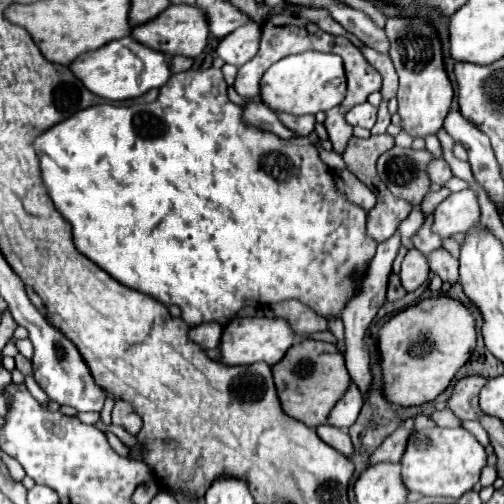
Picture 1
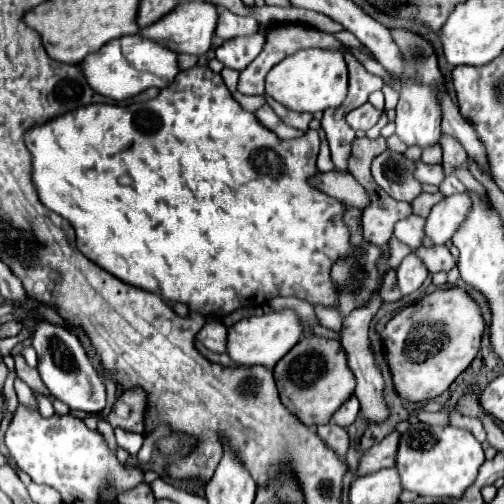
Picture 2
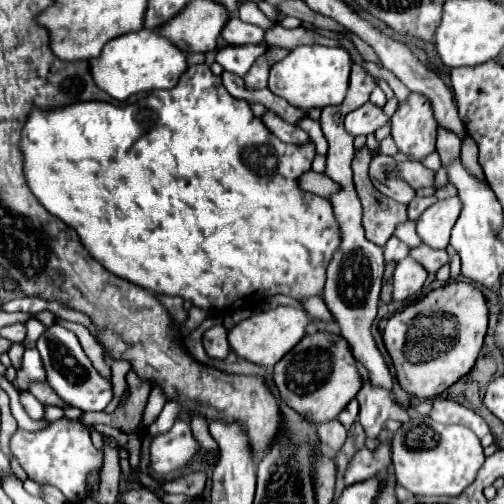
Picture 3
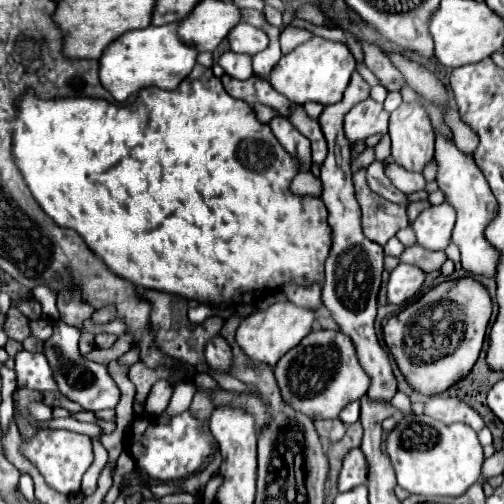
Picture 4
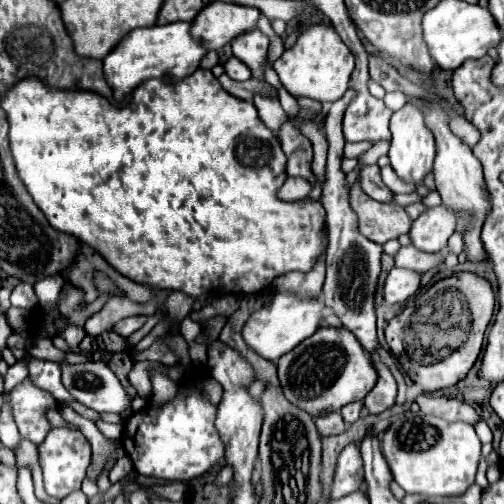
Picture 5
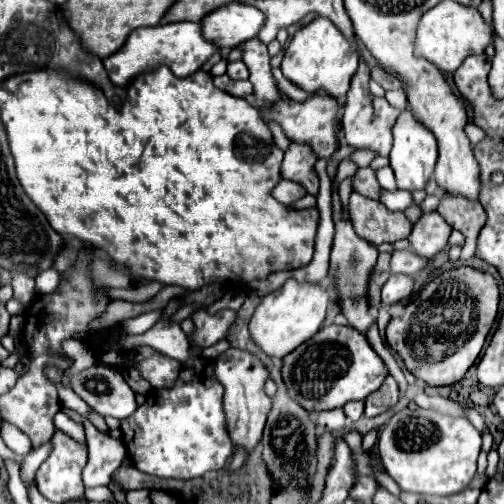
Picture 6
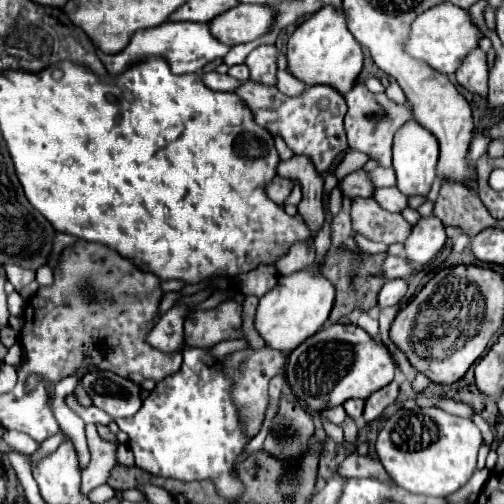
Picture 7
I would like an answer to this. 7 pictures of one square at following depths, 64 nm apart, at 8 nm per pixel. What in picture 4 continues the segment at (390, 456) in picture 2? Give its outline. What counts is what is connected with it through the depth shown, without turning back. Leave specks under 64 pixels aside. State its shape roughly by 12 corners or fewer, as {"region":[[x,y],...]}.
{"region":[[354,448],[344,458],[338,490],[366,484],[366,456]]}

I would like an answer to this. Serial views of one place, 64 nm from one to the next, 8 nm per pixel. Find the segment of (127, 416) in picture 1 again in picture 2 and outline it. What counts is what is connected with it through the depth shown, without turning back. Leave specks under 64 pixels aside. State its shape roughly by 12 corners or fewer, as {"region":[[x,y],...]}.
{"region":[[144,392],[118,396],[108,416],[112,428],[144,432]]}

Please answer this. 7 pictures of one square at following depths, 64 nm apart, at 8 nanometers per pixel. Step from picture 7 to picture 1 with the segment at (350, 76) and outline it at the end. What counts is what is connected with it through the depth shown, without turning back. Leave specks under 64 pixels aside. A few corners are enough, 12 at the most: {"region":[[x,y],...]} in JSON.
{"region":[[288,56],[266,70],[272,112],[318,114],[346,96],[340,56]]}

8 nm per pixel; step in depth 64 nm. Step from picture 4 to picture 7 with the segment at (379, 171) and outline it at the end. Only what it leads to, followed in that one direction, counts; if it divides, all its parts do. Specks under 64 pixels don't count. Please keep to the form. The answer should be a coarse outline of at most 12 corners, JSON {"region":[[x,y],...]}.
{"region":[[366,170],[342,180],[342,194],[370,198],[374,186]]}

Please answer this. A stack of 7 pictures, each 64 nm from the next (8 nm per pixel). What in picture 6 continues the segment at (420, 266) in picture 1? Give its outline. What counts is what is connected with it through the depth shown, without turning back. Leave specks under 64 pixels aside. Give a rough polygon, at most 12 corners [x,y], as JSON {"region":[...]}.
{"region":[[392,274],[382,288],[382,304],[396,304],[414,290],[414,278]]}

